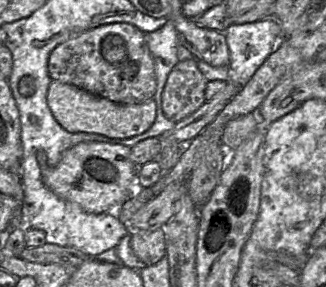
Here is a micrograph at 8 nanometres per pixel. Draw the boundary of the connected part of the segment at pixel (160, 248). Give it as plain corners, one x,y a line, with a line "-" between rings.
162,227
131,234
131,248
146,266
154,265
166,256
166,237

